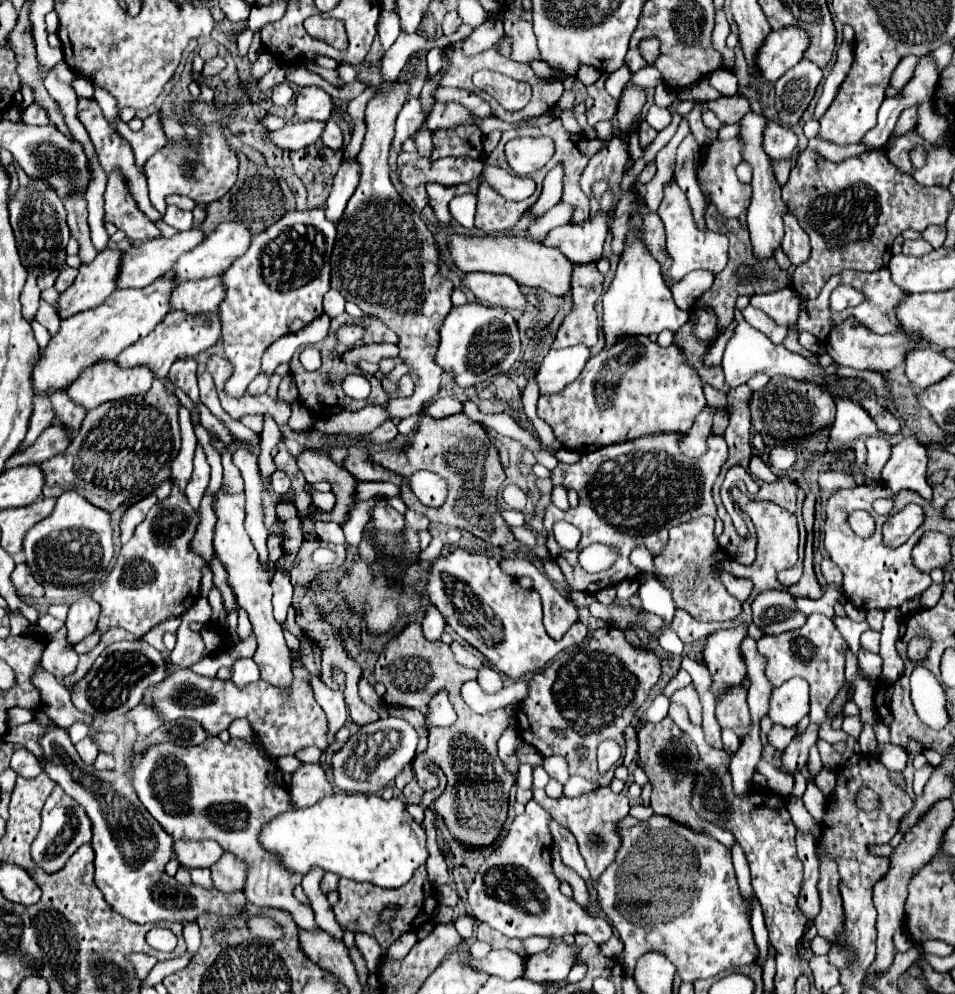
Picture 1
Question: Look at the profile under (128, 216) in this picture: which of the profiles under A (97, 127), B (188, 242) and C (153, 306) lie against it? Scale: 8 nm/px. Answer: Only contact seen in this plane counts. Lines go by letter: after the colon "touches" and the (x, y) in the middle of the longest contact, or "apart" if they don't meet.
A: touches (131, 193)
B: touches (148, 239)
C: apart

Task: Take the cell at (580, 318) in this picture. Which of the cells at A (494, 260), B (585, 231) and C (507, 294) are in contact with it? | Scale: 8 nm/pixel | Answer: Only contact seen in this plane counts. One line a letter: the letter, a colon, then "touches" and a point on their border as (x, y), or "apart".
A: touches (572, 277)
B: touches (585, 263)
C: apart

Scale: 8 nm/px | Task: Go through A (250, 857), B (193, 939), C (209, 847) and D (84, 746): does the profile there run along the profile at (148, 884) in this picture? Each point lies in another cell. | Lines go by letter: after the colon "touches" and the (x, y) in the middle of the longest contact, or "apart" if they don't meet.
A: touches (148, 811)
B: touches (189, 922)
C: touches (172, 849)
D: touches (81, 758)

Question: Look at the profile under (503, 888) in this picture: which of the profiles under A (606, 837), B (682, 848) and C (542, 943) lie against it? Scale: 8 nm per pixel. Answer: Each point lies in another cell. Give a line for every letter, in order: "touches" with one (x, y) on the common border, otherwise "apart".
A: touches (542, 807)
B: touches (609, 922)
C: touches (539, 936)

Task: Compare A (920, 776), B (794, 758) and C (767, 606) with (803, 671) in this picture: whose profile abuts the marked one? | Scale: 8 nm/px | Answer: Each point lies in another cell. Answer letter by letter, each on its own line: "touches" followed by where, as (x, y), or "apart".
A: apart
B: touches (818, 728)
C: touches (787, 631)

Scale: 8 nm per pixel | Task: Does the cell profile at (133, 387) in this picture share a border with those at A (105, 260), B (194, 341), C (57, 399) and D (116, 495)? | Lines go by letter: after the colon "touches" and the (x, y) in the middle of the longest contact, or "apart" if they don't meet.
A: apart
B: touches (137, 365)
C: touches (74, 401)
D: touches (122, 397)

